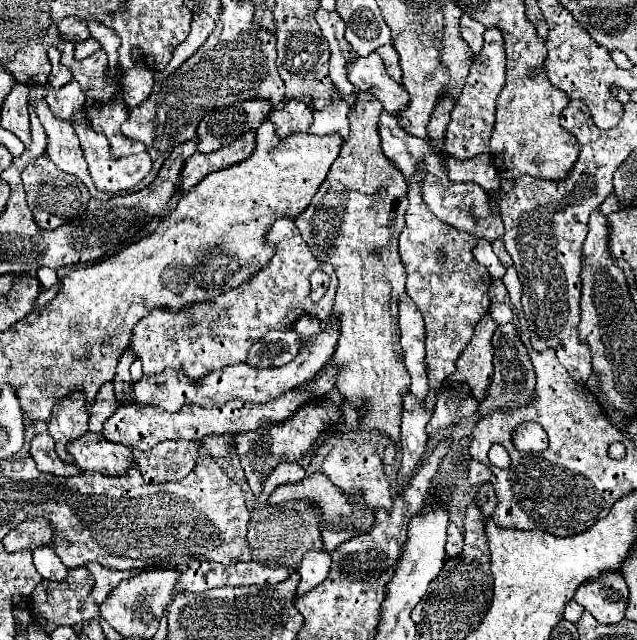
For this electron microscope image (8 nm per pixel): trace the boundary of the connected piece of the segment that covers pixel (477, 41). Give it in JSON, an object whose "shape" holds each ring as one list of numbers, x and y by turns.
{"shape":[[462,16,460,18,460,34,462,38,468,42,470,50,474,54,480,54,482,52,482,46,484,46,484,40,482,40,482,34,484,34,484,26,474,22,470,16]]}

